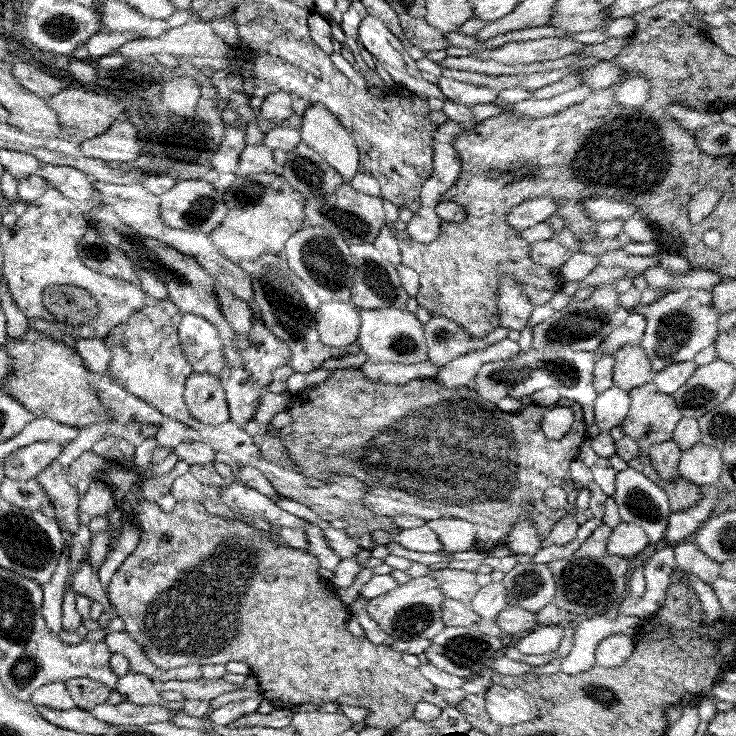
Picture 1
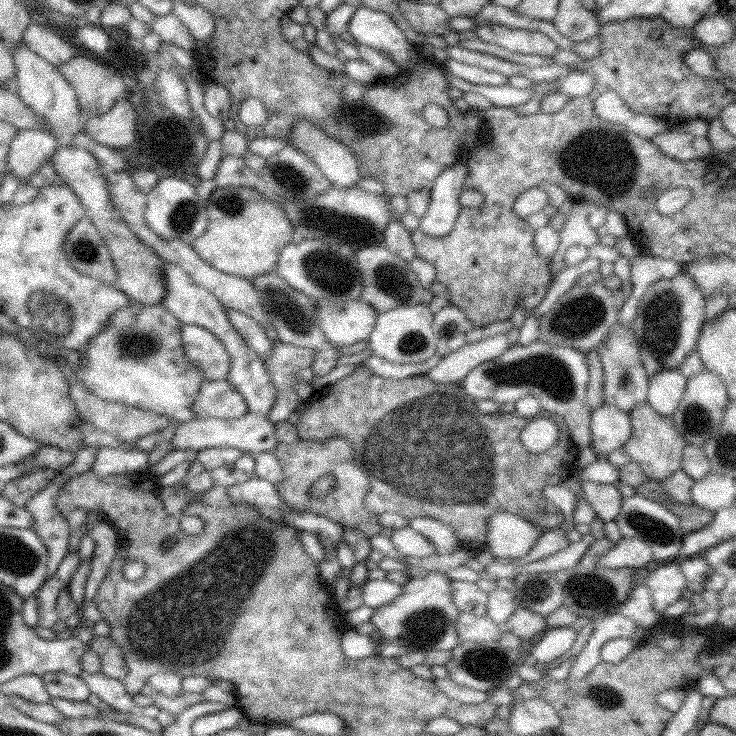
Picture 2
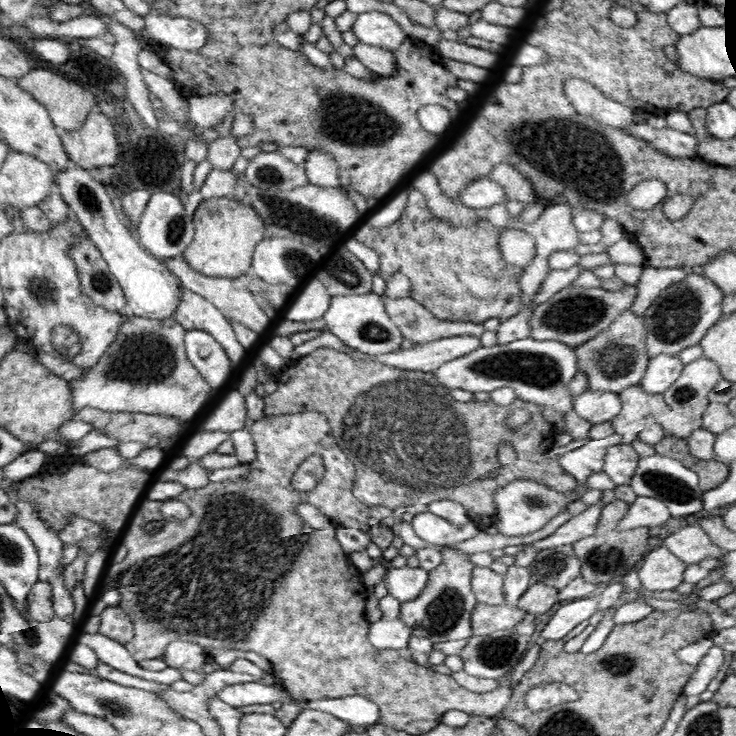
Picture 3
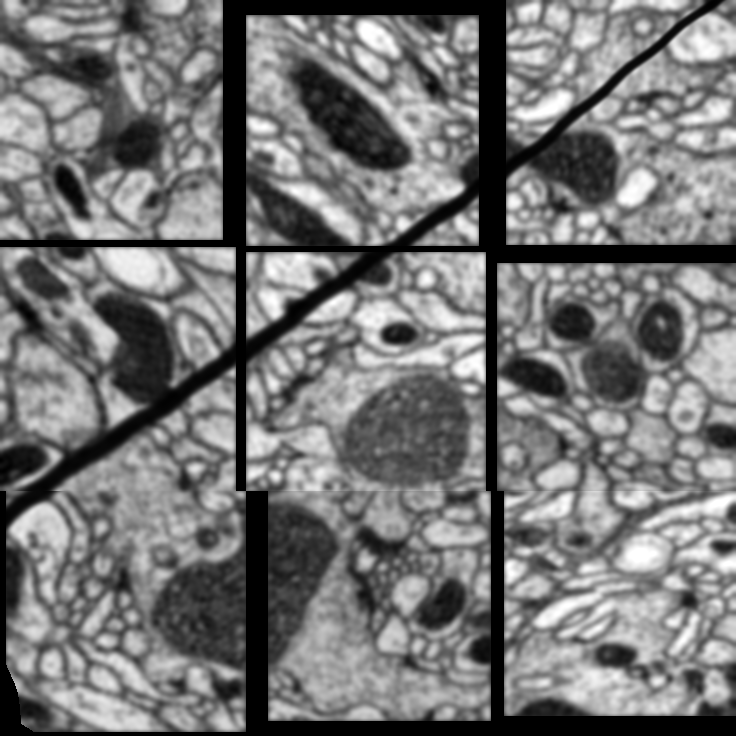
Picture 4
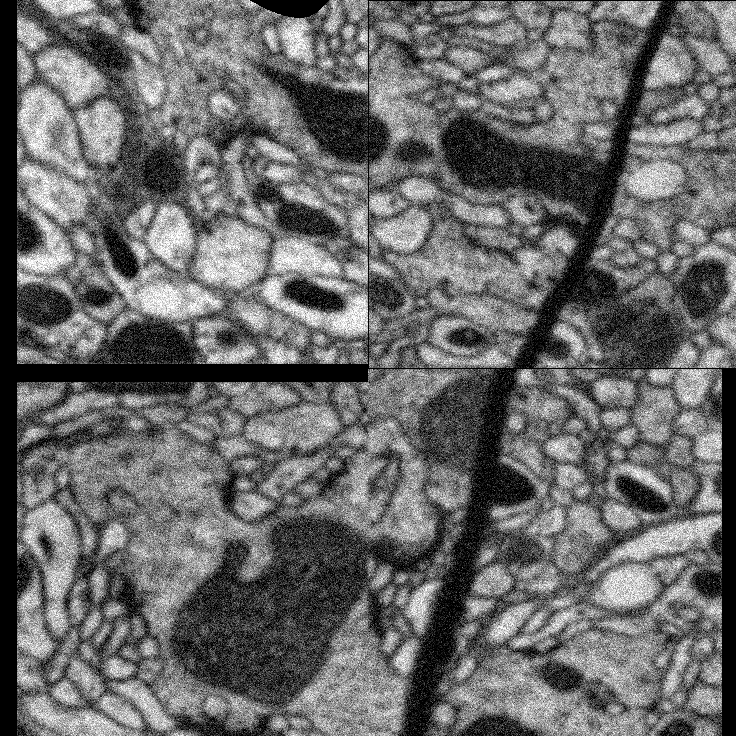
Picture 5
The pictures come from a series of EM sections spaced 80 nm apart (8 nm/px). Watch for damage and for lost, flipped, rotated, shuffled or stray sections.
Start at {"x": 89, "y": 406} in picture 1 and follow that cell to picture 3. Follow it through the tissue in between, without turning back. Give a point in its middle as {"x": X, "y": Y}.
{"x": 20, "y": 395}

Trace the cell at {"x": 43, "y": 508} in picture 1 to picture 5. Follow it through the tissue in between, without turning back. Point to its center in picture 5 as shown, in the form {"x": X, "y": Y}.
{"x": 40, "y": 485}

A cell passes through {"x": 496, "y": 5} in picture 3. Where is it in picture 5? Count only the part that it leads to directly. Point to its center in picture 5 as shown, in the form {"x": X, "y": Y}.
{"x": 479, "y": 16}

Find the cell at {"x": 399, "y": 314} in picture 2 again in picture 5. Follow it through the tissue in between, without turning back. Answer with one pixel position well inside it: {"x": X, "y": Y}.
{"x": 455, "y": 335}

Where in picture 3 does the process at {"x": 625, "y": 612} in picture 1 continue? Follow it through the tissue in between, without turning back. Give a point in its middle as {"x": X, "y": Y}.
{"x": 692, "y": 545}

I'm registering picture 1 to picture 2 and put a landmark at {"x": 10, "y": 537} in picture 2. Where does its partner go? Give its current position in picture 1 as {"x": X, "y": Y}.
{"x": 17, "y": 520}

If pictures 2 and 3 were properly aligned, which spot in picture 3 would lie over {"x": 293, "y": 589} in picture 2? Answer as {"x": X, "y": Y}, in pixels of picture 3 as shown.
{"x": 322, "y": 569}

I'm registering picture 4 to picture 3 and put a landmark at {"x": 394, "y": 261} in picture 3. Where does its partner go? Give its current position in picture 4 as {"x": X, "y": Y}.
{"x": 422, "y": 260}

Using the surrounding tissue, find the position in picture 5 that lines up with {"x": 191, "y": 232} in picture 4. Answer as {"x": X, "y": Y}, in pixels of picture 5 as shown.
{"x": 226, "y": 265}

